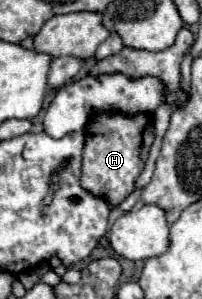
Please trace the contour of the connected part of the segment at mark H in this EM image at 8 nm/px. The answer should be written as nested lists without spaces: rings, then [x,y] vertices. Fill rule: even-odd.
[[[96,114],[86,130],[86,146],[82,154],[82,186],[118,206],[132,190],[140,176],[148,148],[154,140],[152,124],[148,116],[124,116],[124,114]]]

